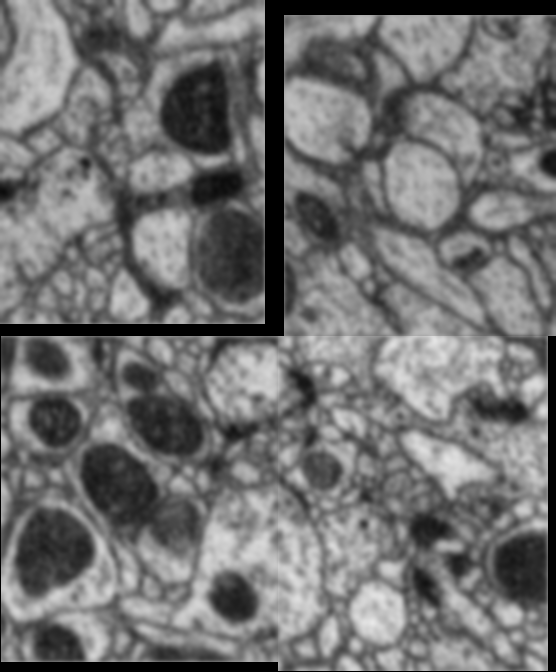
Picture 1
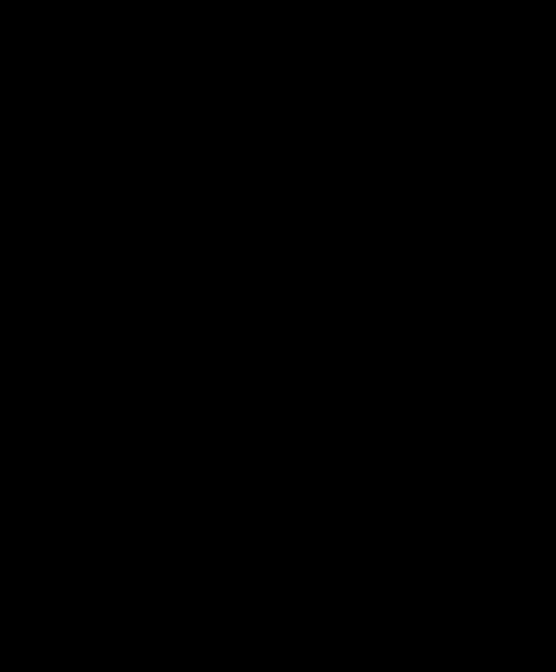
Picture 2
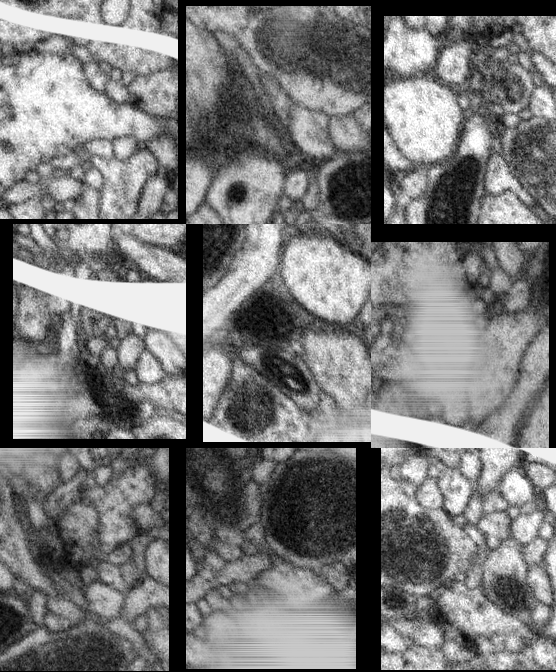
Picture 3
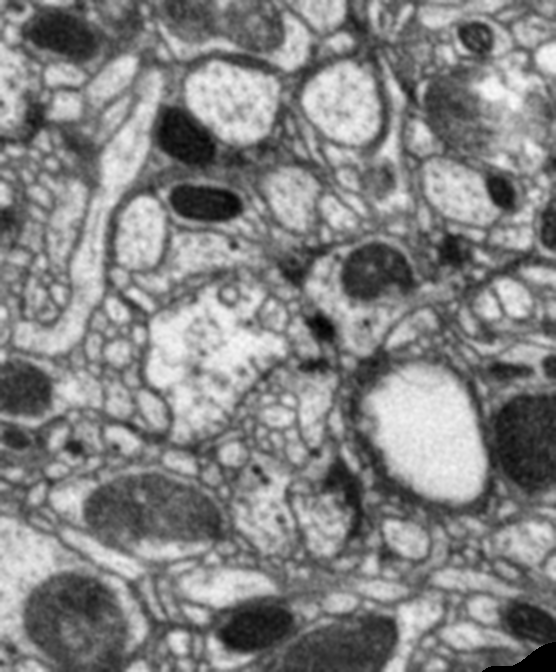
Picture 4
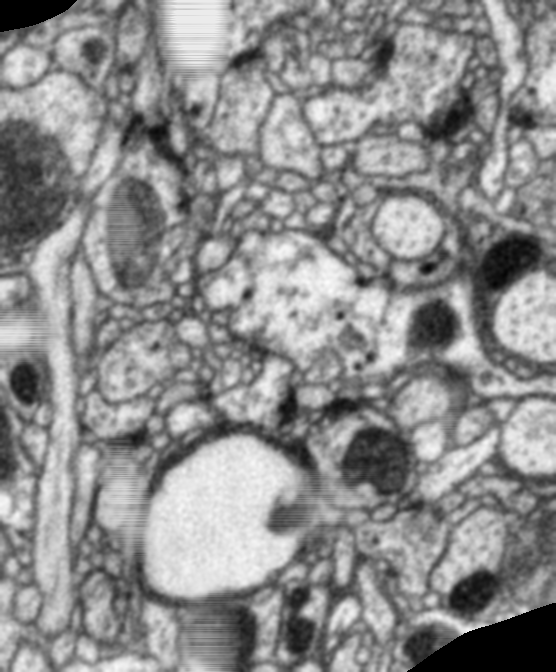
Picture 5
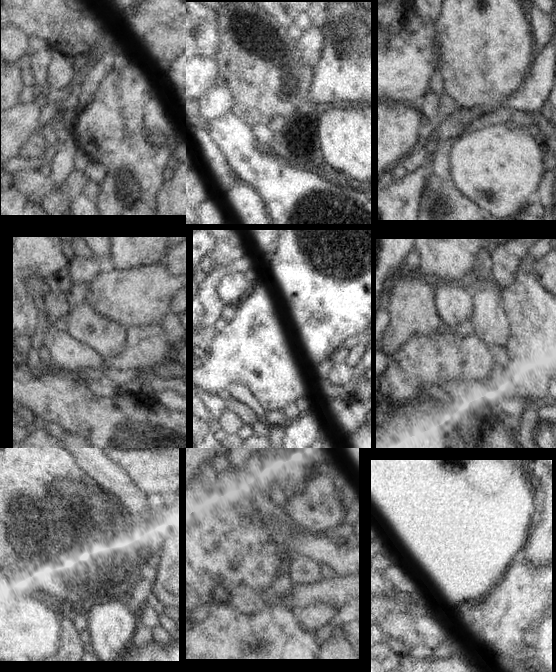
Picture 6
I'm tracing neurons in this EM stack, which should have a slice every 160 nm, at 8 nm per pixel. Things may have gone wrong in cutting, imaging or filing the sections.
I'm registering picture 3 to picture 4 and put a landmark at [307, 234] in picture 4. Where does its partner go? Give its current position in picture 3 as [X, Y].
[162, 2]

